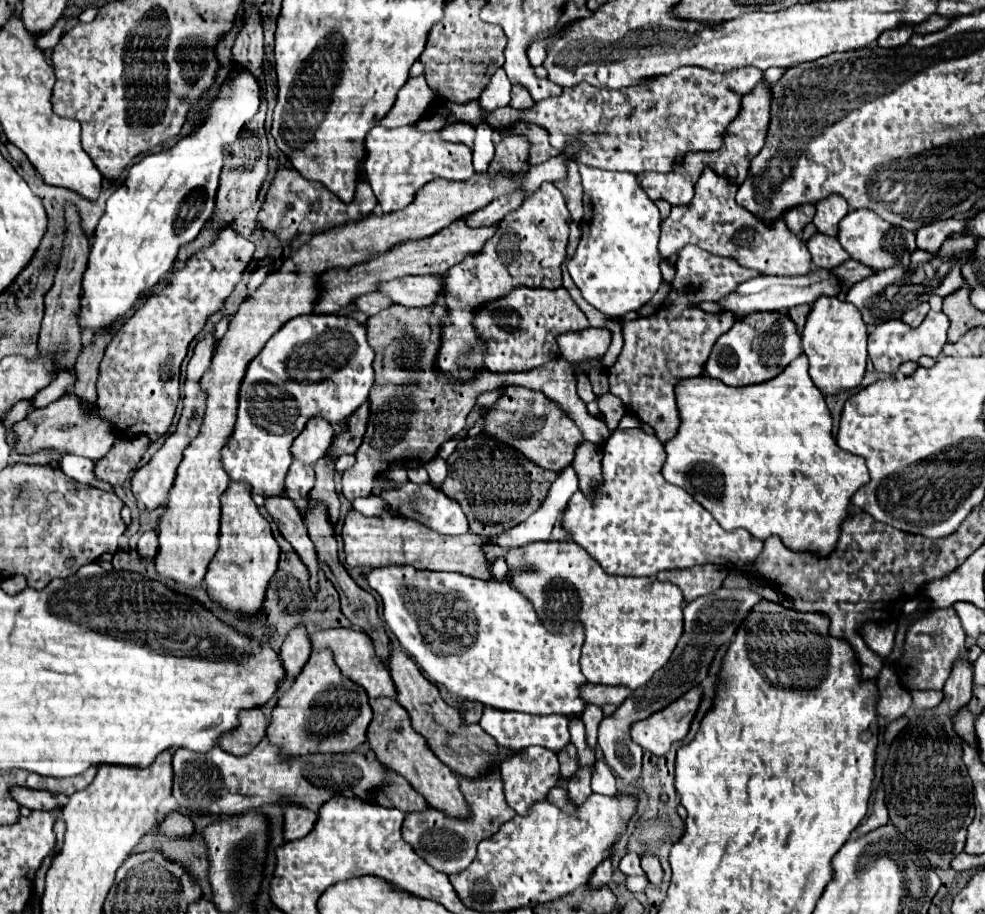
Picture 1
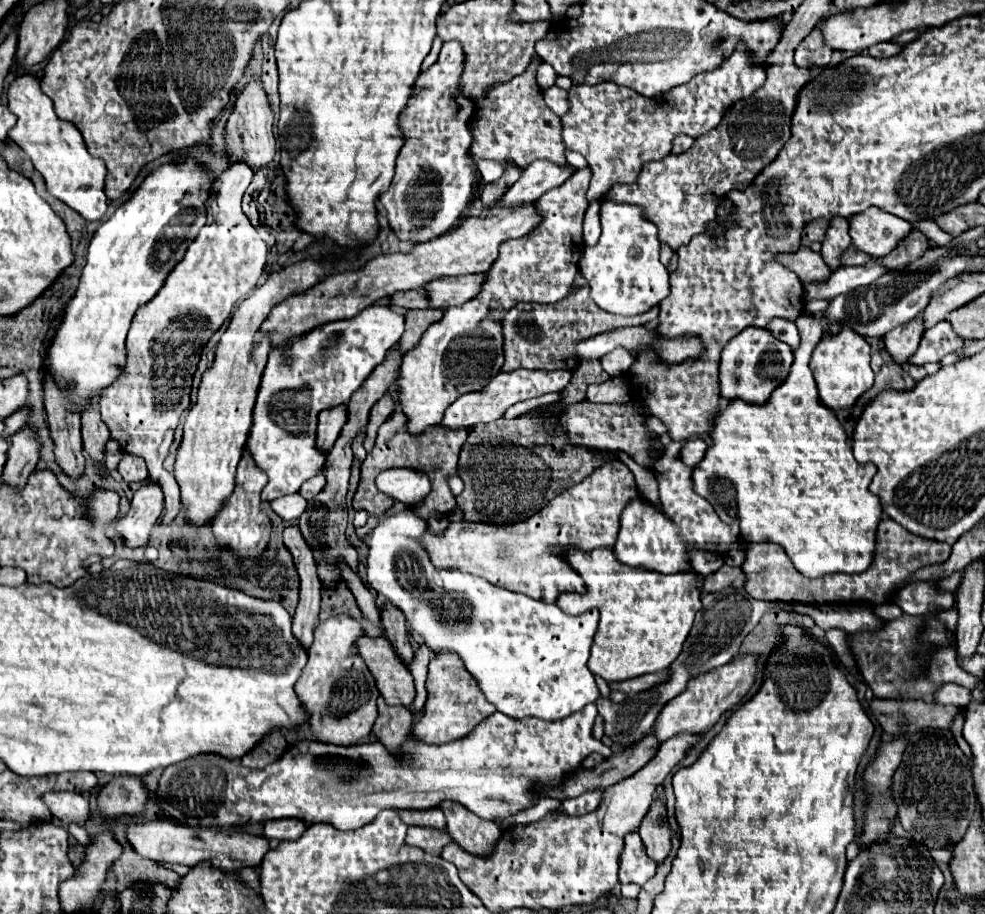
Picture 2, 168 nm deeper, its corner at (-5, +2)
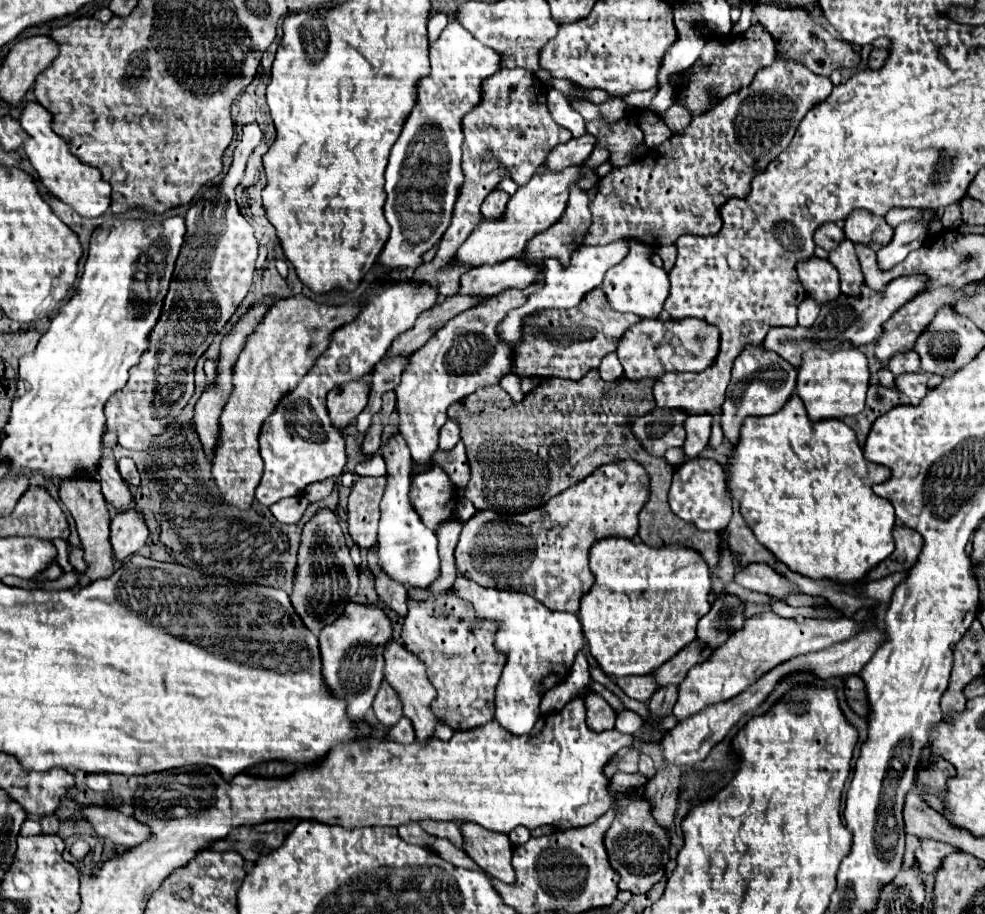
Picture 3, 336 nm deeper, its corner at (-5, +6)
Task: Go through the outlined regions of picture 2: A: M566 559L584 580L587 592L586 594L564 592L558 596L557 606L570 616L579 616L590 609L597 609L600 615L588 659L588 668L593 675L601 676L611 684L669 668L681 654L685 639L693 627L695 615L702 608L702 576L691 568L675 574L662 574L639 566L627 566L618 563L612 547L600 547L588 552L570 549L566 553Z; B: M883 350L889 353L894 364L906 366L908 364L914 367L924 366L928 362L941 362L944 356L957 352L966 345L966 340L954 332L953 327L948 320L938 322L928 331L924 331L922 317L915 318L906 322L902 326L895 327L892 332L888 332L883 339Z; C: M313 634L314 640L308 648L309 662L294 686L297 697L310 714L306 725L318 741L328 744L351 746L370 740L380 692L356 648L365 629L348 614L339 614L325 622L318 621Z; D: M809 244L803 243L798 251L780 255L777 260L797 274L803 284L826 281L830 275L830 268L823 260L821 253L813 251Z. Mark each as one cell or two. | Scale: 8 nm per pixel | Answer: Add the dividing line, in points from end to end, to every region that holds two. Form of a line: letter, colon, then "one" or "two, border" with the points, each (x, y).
A: one
B: two, border (924, 331), (916, 351), (908, 360), (909, 363)
C: one
D: one

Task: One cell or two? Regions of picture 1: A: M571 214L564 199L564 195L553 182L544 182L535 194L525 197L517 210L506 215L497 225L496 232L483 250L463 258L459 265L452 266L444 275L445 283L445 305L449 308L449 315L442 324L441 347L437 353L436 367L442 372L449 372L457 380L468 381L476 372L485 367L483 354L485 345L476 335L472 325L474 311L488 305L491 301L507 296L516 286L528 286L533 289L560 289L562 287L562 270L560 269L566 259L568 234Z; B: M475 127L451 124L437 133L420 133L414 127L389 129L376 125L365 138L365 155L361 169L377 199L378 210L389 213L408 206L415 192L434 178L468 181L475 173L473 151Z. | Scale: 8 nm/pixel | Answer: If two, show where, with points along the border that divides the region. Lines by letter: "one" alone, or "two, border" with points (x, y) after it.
A: one
B: two, border (436, 134), (444, 140), (460, 142), (471, 149)

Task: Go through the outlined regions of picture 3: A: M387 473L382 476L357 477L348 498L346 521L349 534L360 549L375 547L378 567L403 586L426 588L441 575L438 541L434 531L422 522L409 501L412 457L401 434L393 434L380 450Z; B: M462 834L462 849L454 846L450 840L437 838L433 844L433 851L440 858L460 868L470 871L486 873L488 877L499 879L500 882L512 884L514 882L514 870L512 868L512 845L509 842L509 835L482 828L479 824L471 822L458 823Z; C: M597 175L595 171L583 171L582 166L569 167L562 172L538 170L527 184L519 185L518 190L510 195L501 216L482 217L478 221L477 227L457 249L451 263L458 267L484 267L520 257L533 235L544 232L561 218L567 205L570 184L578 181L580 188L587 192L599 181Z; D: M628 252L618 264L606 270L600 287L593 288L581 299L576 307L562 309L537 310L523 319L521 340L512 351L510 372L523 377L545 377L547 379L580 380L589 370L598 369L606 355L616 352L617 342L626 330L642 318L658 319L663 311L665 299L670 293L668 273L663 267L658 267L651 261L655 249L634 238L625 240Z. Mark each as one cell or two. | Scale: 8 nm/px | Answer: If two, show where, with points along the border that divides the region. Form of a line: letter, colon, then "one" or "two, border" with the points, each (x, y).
A: two, border (387, 473), (384, 491), (379, 502), (375, 546)
B: two, border (461, 849), (473, 860), (484, 872)
C: one
D: two, border (600, 286), (605, 301), (614, 310), (636, 314), (641, 318)

